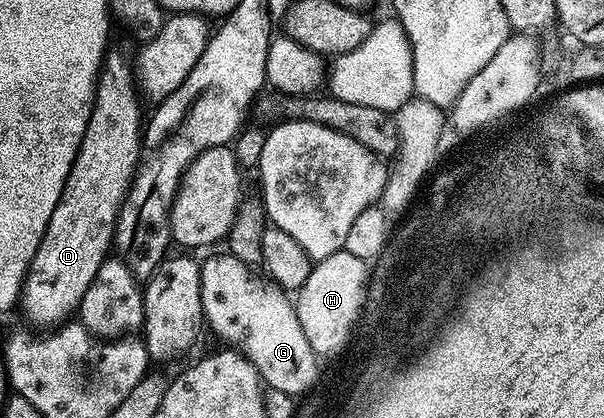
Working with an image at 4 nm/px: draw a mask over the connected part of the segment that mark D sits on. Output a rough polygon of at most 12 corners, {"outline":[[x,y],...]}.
{"outline":[[108,55],[22,285],[39,328],[78,309],[139,164],[137,82]]}

